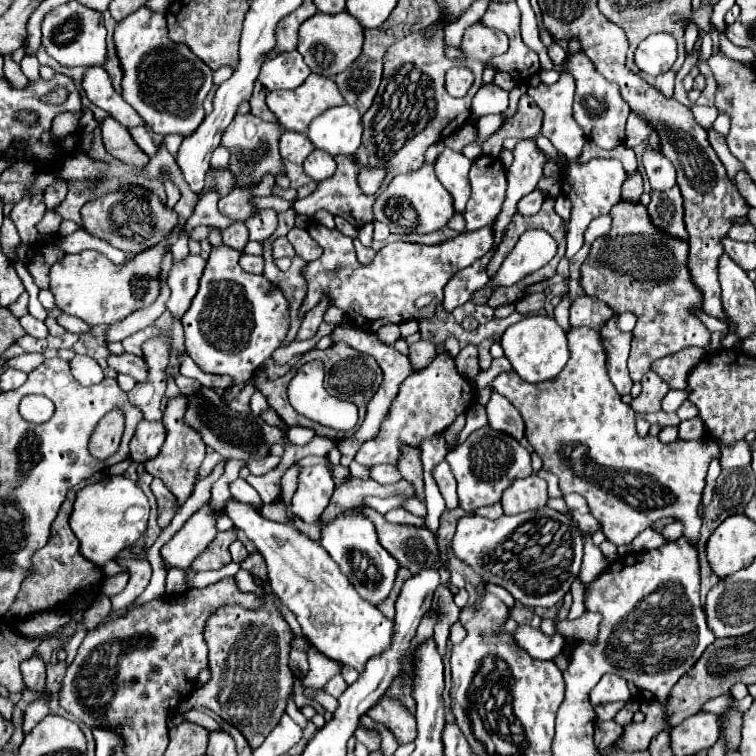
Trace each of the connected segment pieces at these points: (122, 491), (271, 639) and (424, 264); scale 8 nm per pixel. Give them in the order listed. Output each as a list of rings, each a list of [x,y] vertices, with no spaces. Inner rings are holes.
[[[110,476],[106,478],[106,482],[98,480],[84,486],[76,494],[74,510],[70,516],[70,528],[80,540],[80,554],[102,568],[108,560],[114,560],[124,548],[134,546],[134,542],[146,532],[148,512],[148,498],[136,482],[124,476]],[[132,512],[136,512],[136,516],[132,516]]]
[[[272,596],[264,598],[266,606],[260,610],[246,610],[242,606],[222,606],[208,618],[204,628],[204,640],[208,644],[208,660],[212,678],[206,686],[192,694],[194,706],[204,706],[214,710],[222,720],[234,724],[252,748],[258,748],[264,738],[276,728],[280,716],[286,710],[286,698],[292,692],[292,672],[288,668],[288,654],[290,654],[290,638],[292,630],[282,618],[282,614],[272,604]]]
[[[312,222],[308,226],[308,232],[324,248],[324,254],[318,260],[308,262],[304,268],[308,292],[302,300],[298,316],[304,316],[310,308],[318,304],[318,300],[324,294],[328,294],[334,300],[334,306],[340,306],[350,318],[350,322],[364,330],[366,326],[370,326],[370,330],[378,330],[380,326],[390,322],[400,324],[406,320],[416,320],[414,302],[426,294],[434,294],[434,304],[418,312],[424,316],[430,314],[432,308],[442,302],[442,290],[450,282],[450,278],[458,270],[480,260],[494,246],[492,224],[488,224],[476,232],[458,234],[456,238],[436,246],[422,246],[422,244],[410,244],[410,242],[386,244],[368,266],[362,266],[356,260],[352,238],[344,236],[336,228],[328,230],[318,222]]]

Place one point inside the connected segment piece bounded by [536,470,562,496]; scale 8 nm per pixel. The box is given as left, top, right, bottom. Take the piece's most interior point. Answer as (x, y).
(552, 481)

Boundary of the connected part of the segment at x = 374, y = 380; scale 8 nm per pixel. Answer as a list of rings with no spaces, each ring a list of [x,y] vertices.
[[[336,342],[330,348],[320,350],[320,360],[324,362],[324,372],[326,372],[324,386],[326,386],[326,390],[336,398],[344,398],[344,400],[350,400],[352,404],[356,404],[358,414],[360,414],[360,422],[362,422],[364,412],[366,412],[366,404],[374,396],[374,392],[378,390],[378,386],[382,382],[382,370],[378,368],[376,360],[368,354],[352,350],[350,346],[344,346],[344,342]]]

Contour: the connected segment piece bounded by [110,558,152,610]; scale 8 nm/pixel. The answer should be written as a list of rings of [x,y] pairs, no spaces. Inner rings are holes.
[[[118,558],[118,564],[132,568],[132,576],[130,576],[126,588],[120,594],[110,598],[112,610],[122,610],[122,608],[128,608],[130,604],[134,604],[136,598],[146,590],[148,582],[150,582],[150,574],[152,574],[150,562],[146,558]]]

